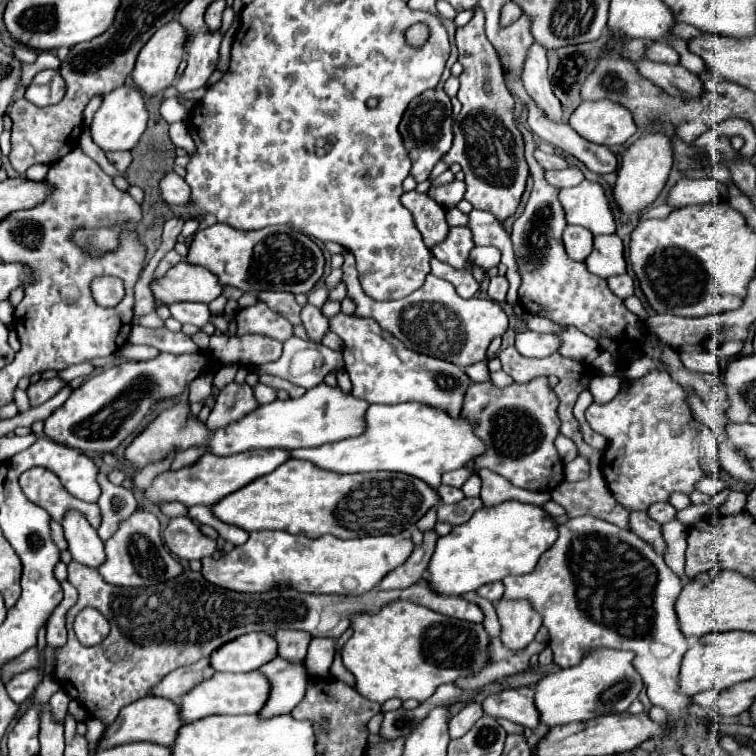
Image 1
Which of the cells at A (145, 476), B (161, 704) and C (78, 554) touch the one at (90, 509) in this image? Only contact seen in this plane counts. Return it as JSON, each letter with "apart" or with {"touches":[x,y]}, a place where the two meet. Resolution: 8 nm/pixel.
{"A":"apart","B":"apart","C":{"touches":[82,515]}}

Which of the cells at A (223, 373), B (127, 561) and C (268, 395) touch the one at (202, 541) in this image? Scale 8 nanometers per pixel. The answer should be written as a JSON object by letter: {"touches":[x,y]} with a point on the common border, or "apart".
{"A":"apart","B":{"touches":[170,551]},"C":"apart"}

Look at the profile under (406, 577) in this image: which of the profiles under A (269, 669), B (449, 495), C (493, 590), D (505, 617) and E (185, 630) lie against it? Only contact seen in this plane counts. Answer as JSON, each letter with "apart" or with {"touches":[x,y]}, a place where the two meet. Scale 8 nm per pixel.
{"A":"apart","B":"apart","C":"apart","D":"apart","E":{"touches":[398,588]}}

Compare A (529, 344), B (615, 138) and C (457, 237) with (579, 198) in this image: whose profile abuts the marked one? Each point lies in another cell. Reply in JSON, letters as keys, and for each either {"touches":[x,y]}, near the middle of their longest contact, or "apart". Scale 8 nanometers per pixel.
{"A":"apart","B":"apart","C":"apart"}

